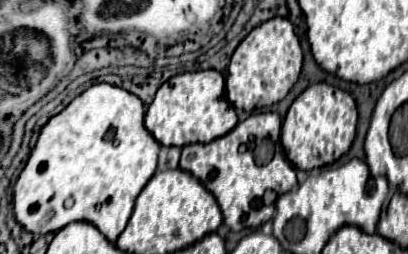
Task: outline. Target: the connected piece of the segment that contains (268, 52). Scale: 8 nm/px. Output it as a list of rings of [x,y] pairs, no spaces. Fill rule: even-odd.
[[[274,17],[254,27],[236,47],[226,75],[228,101],[246,113],[270,107],[284,99],[296,83],[302,69],[302,49],[294,33],[294,25],[284,17]]]

